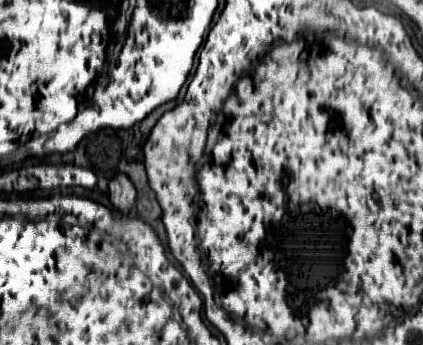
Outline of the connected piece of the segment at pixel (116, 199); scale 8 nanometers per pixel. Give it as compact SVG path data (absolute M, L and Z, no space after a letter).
M117 173L111 181L109 181L109 201L119 207L121 211L131 211L135 205L135 187L129 181L127 175Z

